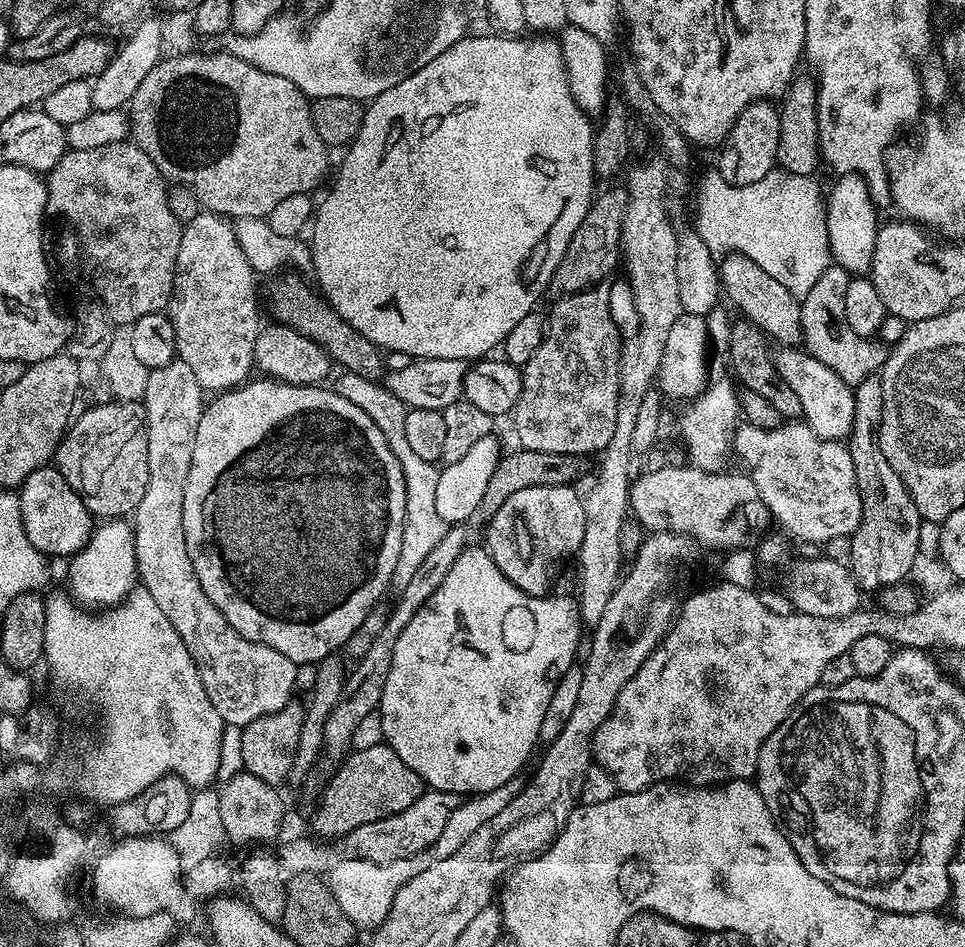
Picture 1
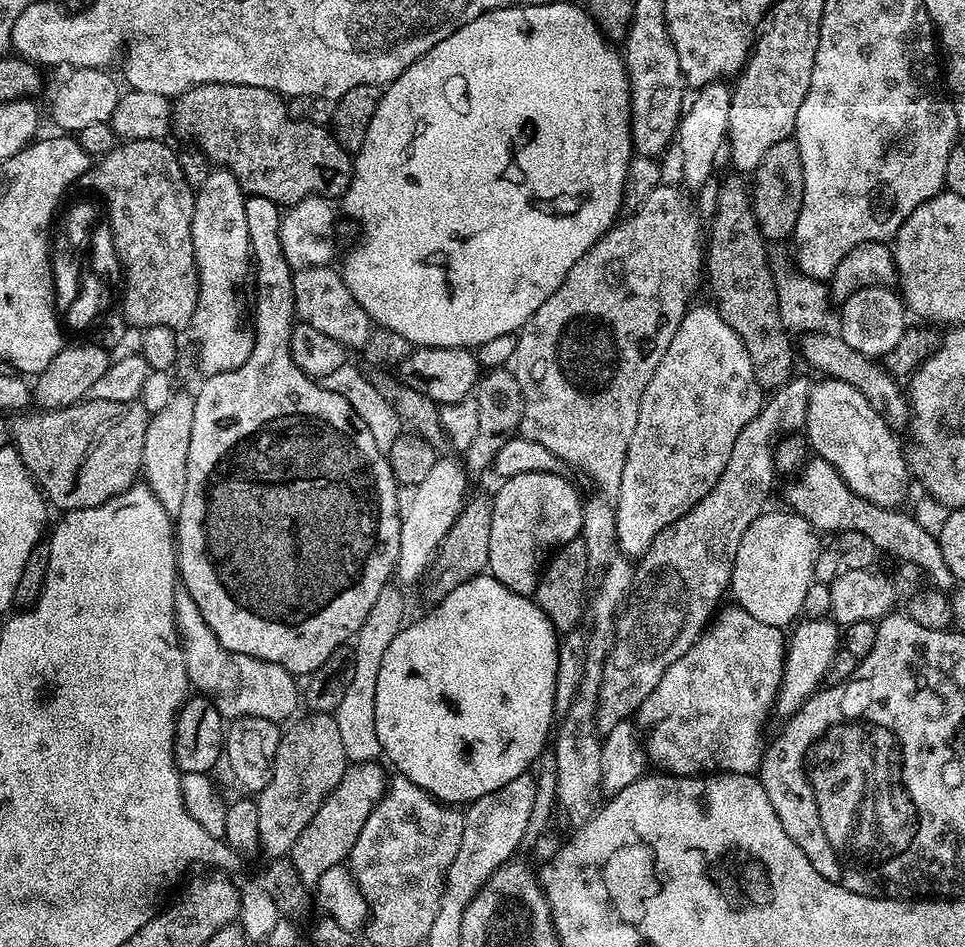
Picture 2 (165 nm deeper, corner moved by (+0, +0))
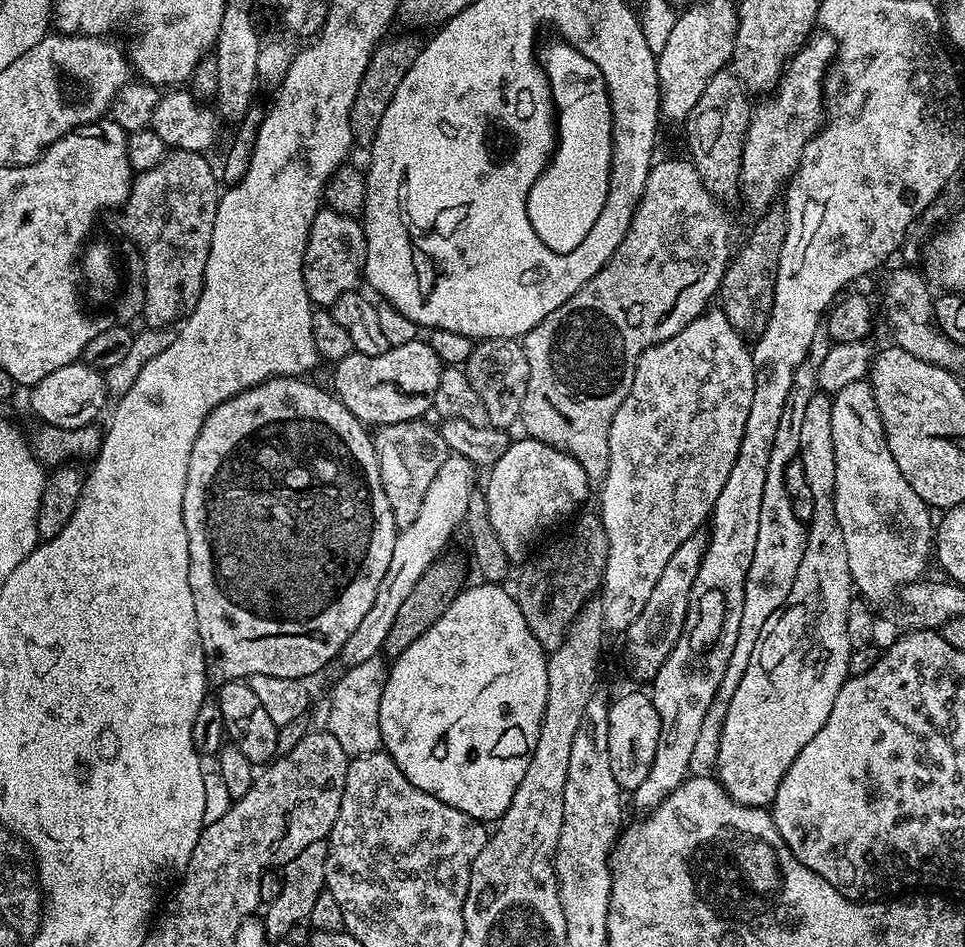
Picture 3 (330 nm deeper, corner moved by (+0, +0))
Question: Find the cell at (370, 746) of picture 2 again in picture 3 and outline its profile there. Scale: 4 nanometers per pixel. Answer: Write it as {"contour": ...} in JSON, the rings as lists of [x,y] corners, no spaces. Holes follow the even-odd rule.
{"contour":[[[375,656],[370,658],[370,662],[362,662],[353,668],[344,668],[341,671],[340,681],[332,688],[332,697],[328,700],[328,724],[326,724],[326,728],[327,731],[334,734],[334,738],[338,738],[342,750],[346,750],[346,754],[350,758],[381,751],[382,730],[378,722],[378,706],[382,702],[382,690],[388,677],[386,664],[383,662],[385,663],[380,656]]]}

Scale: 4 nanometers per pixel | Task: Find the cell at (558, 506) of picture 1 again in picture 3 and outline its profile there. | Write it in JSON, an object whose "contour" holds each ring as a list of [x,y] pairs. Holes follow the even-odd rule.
{"contour":[[[523,439],[509,443],[506,454],[502,454],[487,473],[488,488],[483,489],[494,534],[498,534],[498,542],[502,542],[502,550],[506,550],[512,562],[523,561],[529,555],[528,547],[543,532],[550,531],[564,519],[575,517],[590,487],[586,470],[582,470],[570,454],[541,440]]]}

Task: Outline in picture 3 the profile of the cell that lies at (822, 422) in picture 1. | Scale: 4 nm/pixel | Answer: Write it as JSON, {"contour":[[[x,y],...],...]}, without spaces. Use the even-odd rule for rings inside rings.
{"contour":[[[867,379],[850,382],[850,386],[832,396],[830,426],[834,426],[834,514],[838,514],[838,526],[842,526],[846,538],[852,583],[863,599],[873,605],[880,604],[891,596],[893,599],[904,585],[915,584],[925,575],[923,572],[934,552],[934,516],[928,504],[914,494],[910,482],[902,478],[902,470],[898,470],[898,462],[890,454],[874,390]]]}

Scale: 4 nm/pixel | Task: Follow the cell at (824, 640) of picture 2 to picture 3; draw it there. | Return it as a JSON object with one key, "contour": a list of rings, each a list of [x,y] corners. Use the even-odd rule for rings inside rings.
{"contour":[[[817,390],[806,405],[798,441],[798,459],[802,462],[814,502],[814,514],[806,524],[806,550],[802,554],[802,562],[798,562],[798,574],[794,574],[794,586],[786,602],[766,618],[766,626],[762,626],[762,634],[758,634],[758,642],[754,642],[754,654],[750,654],[750,662],[746,662],[746,674],[742,674],[742,682],[738,682],[734,698],[730,698],[718,742],[715,775],[720,784],[734,802],[755,808],[767,809],[771,805],[786,770],[790,770],[790,762],[798,758],[798,750],[802,750],[802,746],[806,746],[806,742],[826,726],[834,698],[838,698],[838,690],[842,690],[850,675],[848,663],[854,656],[850,638],[846,638],[846,610],[854,599],[854,585],[850,558],[846,558],[846,538],[842,534],[842,526],[838,526],[838,514],[834,514],[834,426],[830,426],[831,417],[832,396]]]}

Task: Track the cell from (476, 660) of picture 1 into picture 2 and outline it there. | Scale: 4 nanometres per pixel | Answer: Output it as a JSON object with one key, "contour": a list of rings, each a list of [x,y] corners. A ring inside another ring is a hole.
{"contour":[[[481,574],[458,586],[446,598],[435,605],[421,620],[405,623],[399,634],[386,646],[386,654],[382,654],[382,667],[378,670],[378,690],[374,698],[374,726],[378,730],[378,742],[383,759],[396,767],[395,771],[401,776],[410,778],[414,786],[426,790],[437,800],[449,806],[467,806],[473,800],[482,798],[482,794],[490,794],[518,774],[529,771],[532,763],[544,752],[544,747],[549,747],[550,733],[554,728],[552,716],[557,715],[554,702],[554,686],[558,674],[558,654],[560,653],[560,640],[556,627],[546,618],[546,614],[536,604],[535,599],[518,594],[502,582],[498,582],[491,574]]]}

